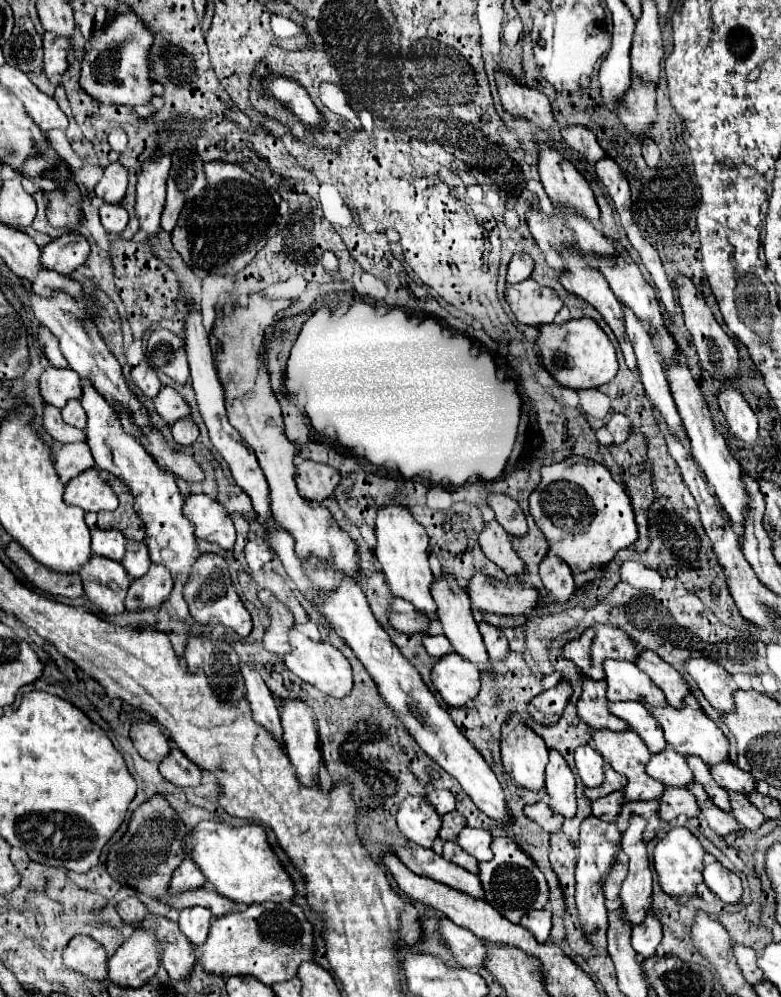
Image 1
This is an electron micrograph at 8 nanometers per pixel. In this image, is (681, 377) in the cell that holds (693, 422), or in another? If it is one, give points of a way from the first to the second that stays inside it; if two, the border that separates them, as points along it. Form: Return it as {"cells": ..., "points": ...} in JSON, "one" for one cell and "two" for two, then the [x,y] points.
{"cells":"one","points":[[684,400]]}

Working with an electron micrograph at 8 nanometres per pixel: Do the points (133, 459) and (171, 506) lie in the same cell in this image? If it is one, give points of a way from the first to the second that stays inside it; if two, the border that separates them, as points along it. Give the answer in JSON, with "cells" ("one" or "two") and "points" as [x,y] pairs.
{"cells":"one","points":[[162,497],[170,507]]}

